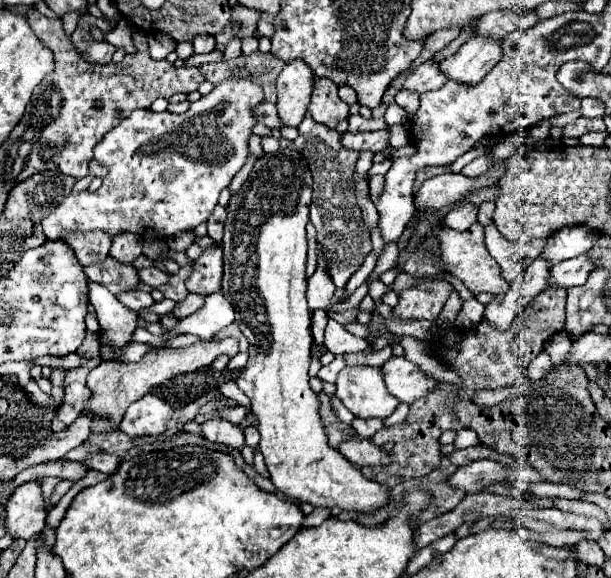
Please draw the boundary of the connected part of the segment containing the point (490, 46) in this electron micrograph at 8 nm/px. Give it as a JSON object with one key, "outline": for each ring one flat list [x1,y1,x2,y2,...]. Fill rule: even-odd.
{"outline":[[477,34,467,40,453,56,445,58,441,70,459,82,479,82,503,56,503,40]]}

